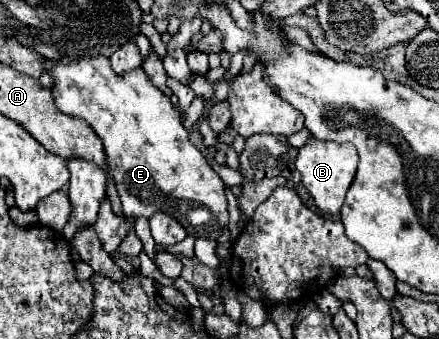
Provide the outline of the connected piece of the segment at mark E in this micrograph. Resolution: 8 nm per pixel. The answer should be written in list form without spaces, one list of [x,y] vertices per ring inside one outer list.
[[[84,57],[80,61],[72,61],[70,65],[64,65],[64,63],[48,63],[48,73],[56,79],[56,85],[54,85],[54,97],[56,97],[56,107],[62,111],[62,113],[68,113],[72,117],[78,117],[78,119],[84,119],[90,123],[90,127],[96,131],[96,135],[104,141],[104,151],[106,151],[106,161],[108,161],[108,179],[112,179],[116,183],[116,189],[118,189],[118,195],[120,195],[120,201],[122,201],[122,211],[126,217],[152,217],[154,213],[158,211],[164,211],[168,215],[172,215],[174,219],[180,221],[180,225],[188,231],[188,235],[192,237],[206,237],[206,239],[212,239],[212,241],[218,241],[218,237],[222,235],[220,231],[228,225],[228,201],[226,201],[226,185],[222,183],[222,179],[212,171],[212,167],[206,163],[204,155],[190,143],[188,139],[188,131],[182,127],[182,115],[172,107],[170,99],[150,81],[150,77],[144,73],[144,69],[136,67],[124,75],[116,75],[112,73],[112,67],[110,67],[110,61],[106,57]]]

